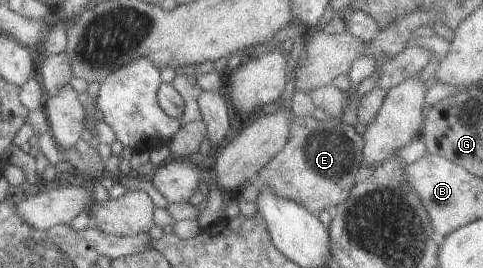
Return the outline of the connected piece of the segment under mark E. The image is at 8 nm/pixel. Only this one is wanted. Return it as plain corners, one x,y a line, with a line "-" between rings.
293,116
283,148
259,169
241,191
238,201
253,203
261,187
269,187
273,195
295,201
313,214
337,206
347,199
355,184
355,174
361,166
362,135
351,125
337,119

